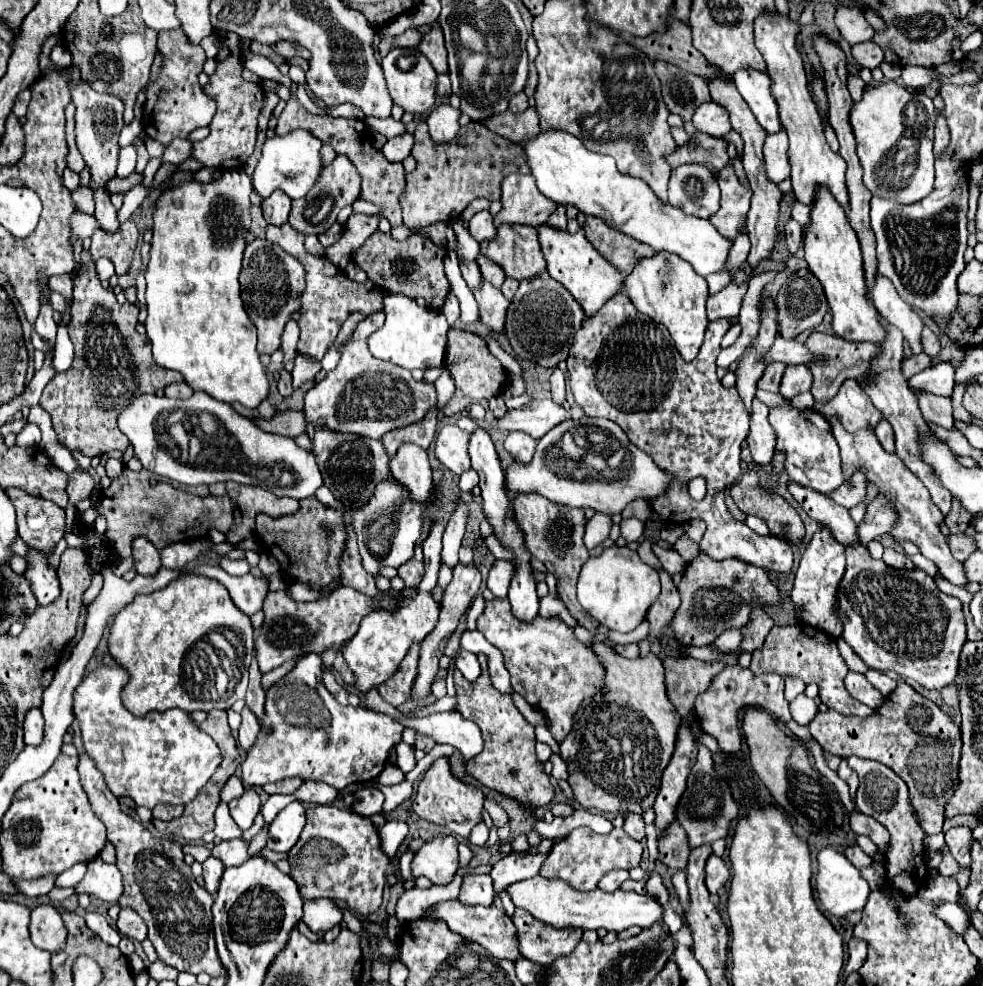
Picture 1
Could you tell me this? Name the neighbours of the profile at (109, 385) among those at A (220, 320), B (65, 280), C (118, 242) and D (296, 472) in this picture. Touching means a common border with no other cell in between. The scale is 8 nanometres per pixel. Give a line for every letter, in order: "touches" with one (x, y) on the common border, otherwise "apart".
A: touches (158, 363)
B: touches (72, 287)
C: touches (91, 255)
D: touches (124, 407)

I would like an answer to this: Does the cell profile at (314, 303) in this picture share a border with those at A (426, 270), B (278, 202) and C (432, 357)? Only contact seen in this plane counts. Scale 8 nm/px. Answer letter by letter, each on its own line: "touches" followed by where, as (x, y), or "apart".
A: touches (377, 284)
B: touches (278, 224)
C: touches (380, 301)

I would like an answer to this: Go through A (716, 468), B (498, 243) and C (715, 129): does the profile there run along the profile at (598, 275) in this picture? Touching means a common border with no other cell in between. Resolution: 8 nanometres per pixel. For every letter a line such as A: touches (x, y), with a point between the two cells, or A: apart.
A: touches (604, 305)
B: touches (541, 248)
C: apart

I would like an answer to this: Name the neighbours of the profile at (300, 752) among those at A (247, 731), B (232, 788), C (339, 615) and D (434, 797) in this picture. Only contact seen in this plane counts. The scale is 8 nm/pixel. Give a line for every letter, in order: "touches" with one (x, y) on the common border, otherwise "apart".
A: touches (256, 737)
B: touches (242, 780)
C: touches (308, 653)
D: apart

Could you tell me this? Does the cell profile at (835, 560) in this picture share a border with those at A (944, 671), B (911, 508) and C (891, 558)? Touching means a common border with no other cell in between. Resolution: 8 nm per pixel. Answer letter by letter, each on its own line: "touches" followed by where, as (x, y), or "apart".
A: touches (837, 590)
B: apart
C: apart

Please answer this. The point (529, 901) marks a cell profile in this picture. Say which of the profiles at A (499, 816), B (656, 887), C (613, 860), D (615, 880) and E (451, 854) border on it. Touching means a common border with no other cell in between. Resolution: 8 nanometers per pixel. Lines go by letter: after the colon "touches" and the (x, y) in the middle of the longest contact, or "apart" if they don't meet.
A: apart
B: touches (655, 899)
C: touches (568, 882)
D: touches (607, 890)
E: apart

